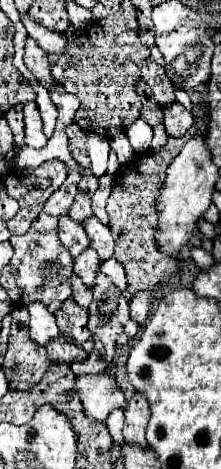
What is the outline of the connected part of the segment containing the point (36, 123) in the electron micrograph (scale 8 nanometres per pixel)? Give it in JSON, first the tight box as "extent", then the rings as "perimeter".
{"extent":[24,102,48,148],"perimeter":[[[28,102],[24,106],[24,122],[26,122],[26,146],[32,146],[32,148],[44,146],[48,138],[42,132],[42,118],[34,102]]]}

